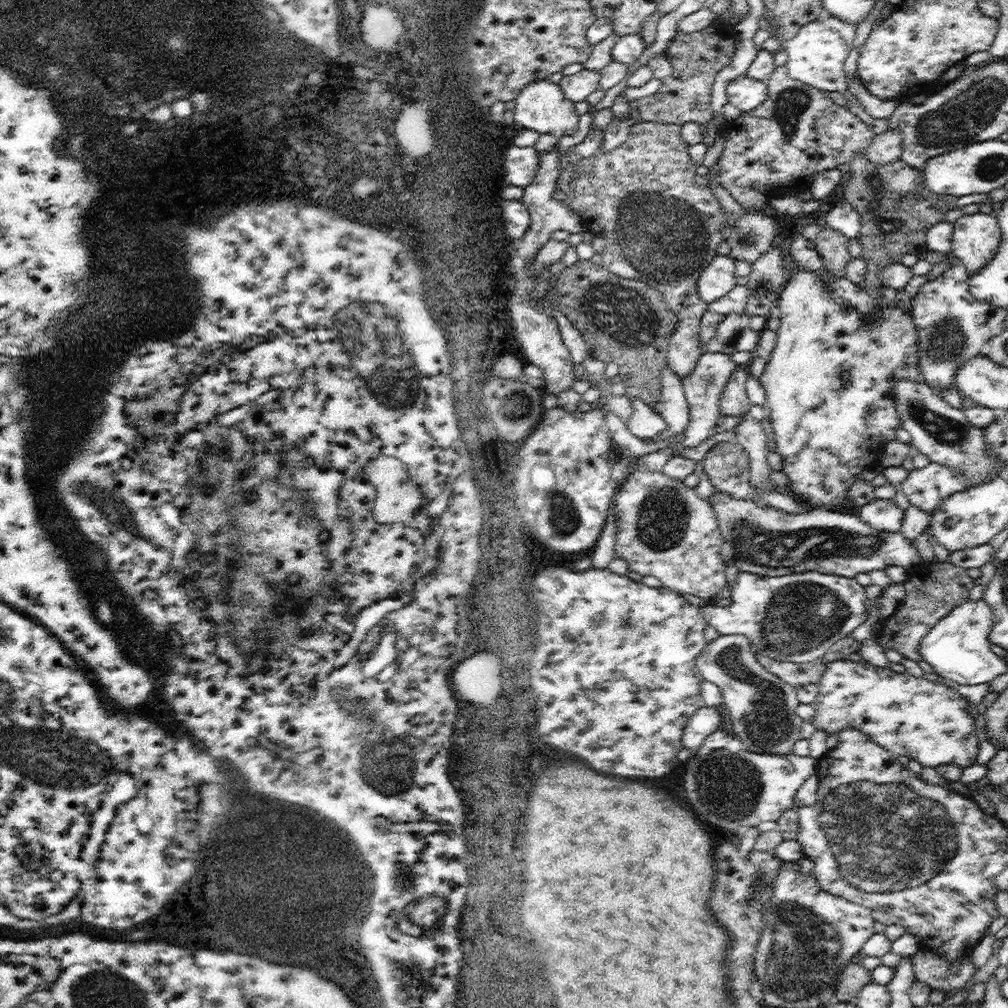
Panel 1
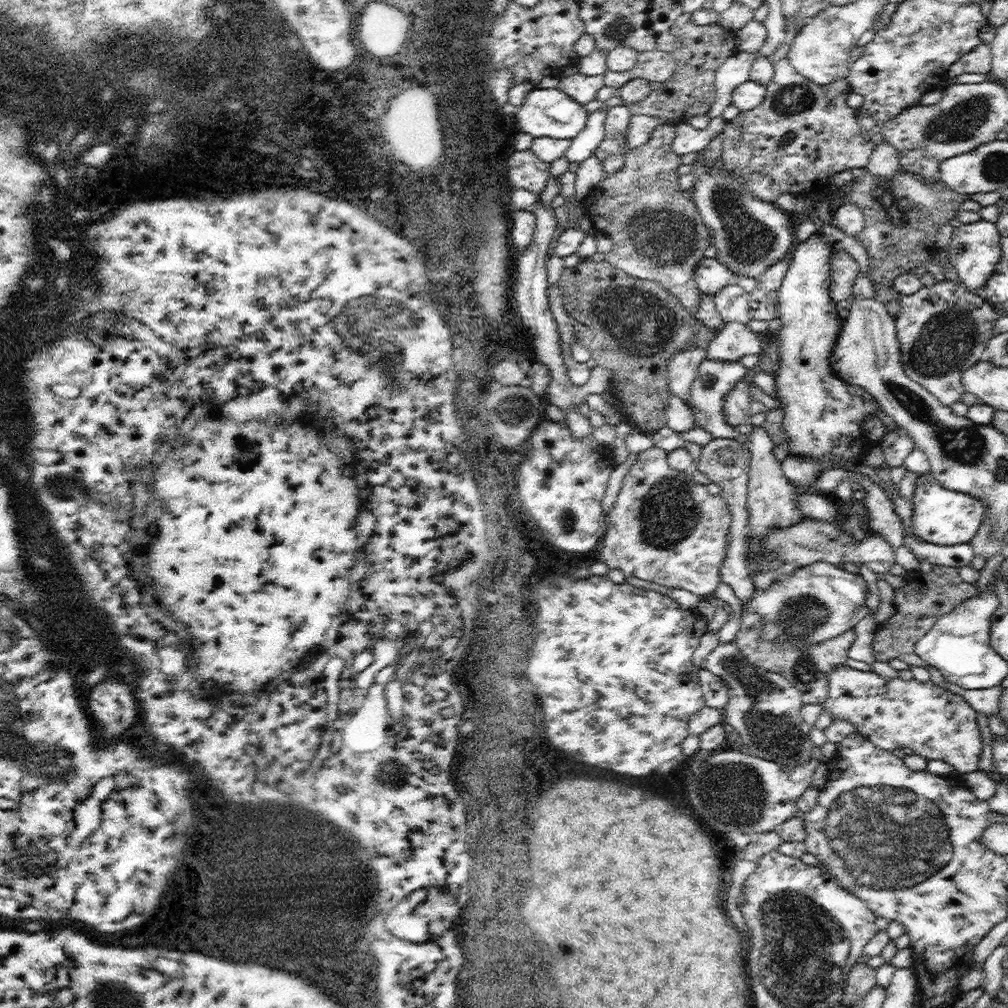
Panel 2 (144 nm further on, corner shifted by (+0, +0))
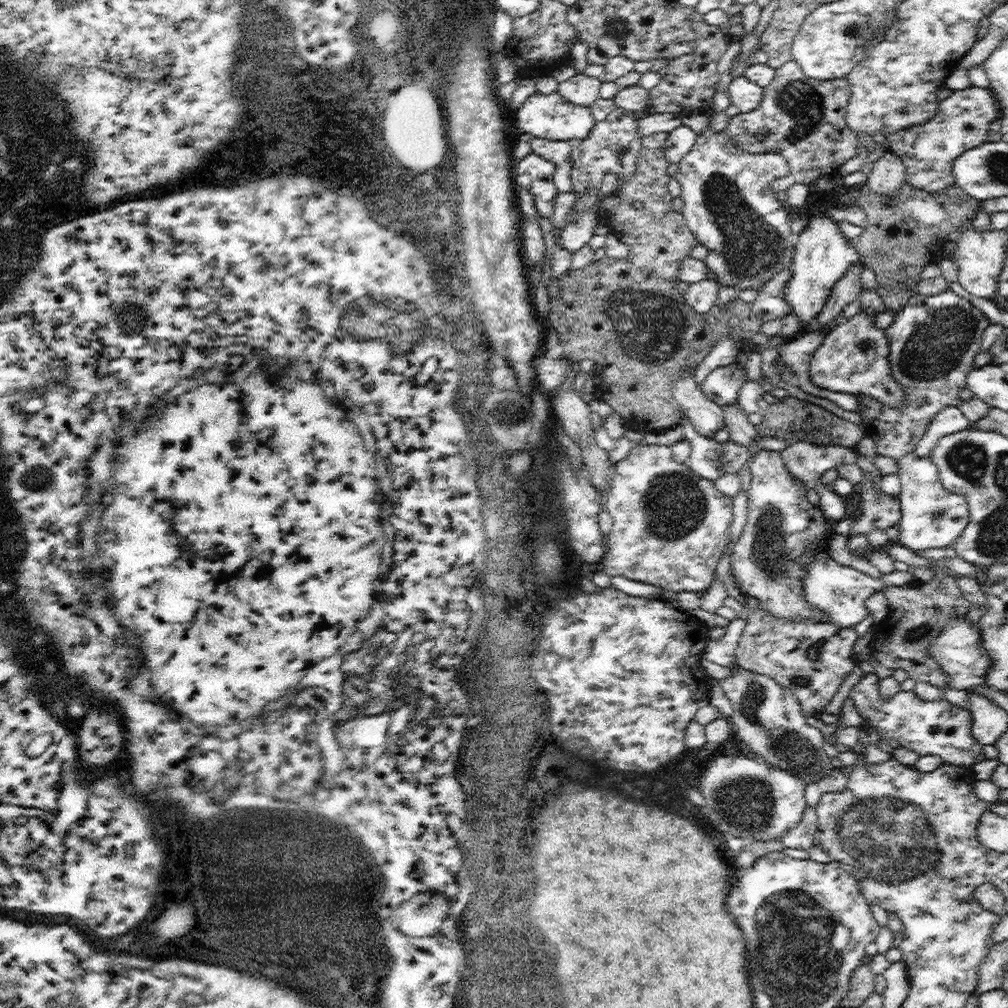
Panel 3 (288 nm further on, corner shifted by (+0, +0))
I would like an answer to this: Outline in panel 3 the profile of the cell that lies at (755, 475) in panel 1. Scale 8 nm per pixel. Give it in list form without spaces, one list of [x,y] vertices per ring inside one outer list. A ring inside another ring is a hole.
[[[769,448],[755,452],[749,462],[749,474],[751,484],[745,492],[747,524],[733,550],[731,574],[747,596],[759,598],[759,608],[763,608],[769,616],[783,620],[791,620],[795,616],[797,620],[817,622],[823,616],[805,604],[801,586],[815,552],[825,546],[825,514],[807,502],[805,484],[789,476],[783,466],[781,452]]]

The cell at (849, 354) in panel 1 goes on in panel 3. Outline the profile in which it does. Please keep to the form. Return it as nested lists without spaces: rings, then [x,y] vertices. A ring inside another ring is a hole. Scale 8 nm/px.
[[[817,202],[813,208],[809,208],[809,224],[805,230],[797,236],[797,246],[791,260],[791,278],[785,284],[783,298],[789,304],[789,316],[795,316],[801,324],[809,326],[807,330],[815,330],[817,316],[821,308],[825,306],[833,284],[843,278],[847,268],[851,268],[853,262],[861,262],[859,252],[849,244],[847,238],[841,236],[837,224],[833,224],[829,218],[823,218],[825,204]]]

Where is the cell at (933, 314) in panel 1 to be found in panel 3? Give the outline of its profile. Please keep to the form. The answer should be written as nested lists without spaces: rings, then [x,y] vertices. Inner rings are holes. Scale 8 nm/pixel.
[[[935,276],[935,278],[925,278],[919,280],[915,286],[917,294],[913,294],[903,308],[895,314],[891,326],[885,330],[887,332],[887,344],[889,344],[889,364],[891,364],[891,374],[893,378],[907,390],[909,400],[905,404],[905,408],[889,408],[889,406],[881,406],[877,404],[873,398],[861,396],[861,406],[859,406],[859,414],[861,414],[861,422],[863,422],[863,430],[869,438],[873,438],[875,446],[877,446],[877,456],[885,456],[885,458],[893,458],[899,460],[905,454],[911,454],[915,444],[919,442],[919,438],[927,432],[929,422],[933,420],[933,416],[945,408],[945,406],[961,406],[963,400],[959,400],[959,392],[963,388],[967,388],[967,374],[975,368],[973,366],[973,358],[977,352],[981,352],[981,338],[985,328],[991,324],[987,318],[983,318],[983,314],[977,310],[975,316],[975,340],[973,340],[973,312],[969,312],[973,306],[969,306],[969,302],[963,298],[959,298],[957,294],[953,294],[947,288],[947,280],[943,276]]]

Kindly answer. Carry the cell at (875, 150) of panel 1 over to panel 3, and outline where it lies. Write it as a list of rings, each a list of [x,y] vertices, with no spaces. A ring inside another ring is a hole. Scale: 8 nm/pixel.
[[[889,150],[883,152],[873,164],[869,164],[869,174],[867,174],[867,186],[873,192],[881,194],[893,194],[907,182],[905,168],[897,156],[893,156]]]

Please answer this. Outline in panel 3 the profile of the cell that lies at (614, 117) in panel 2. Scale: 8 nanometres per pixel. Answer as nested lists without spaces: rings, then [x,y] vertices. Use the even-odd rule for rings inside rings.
[[[615,106],[605,120],[597,122],[595,128],[591,130],[591,134],[577,146],[571,150],[571,164],[573,164],[573,170],[571,170],[571,192],[577,192],[577,202],[575,202],[575,208],[579,208],[579,216],[577,220],[565,224],[565,228],[561,230],[559,234],[559,244],[561,248],[569,250],[571,254],[581,250],[591,238],[593,238],[593,226],[599,222],[603,222],[603,218],[595,216],[593,212],[585,212],[585,210],[591,210],[597,204],[597,188],[599,188],[599,182],[605,174],[615,174],[615,176],[631,176],[631,172],[635,170],[635,160],[637,160],[637,154],[641,150],[641,140],[637,138],[637,116],[635,114],[629,114],[625,112],[623,108]]]

